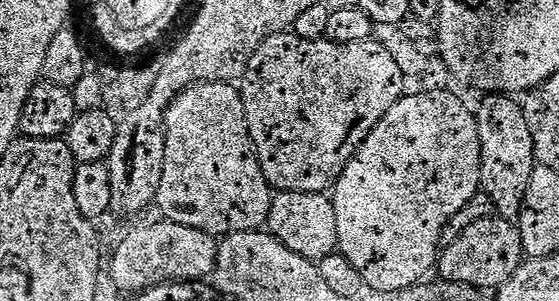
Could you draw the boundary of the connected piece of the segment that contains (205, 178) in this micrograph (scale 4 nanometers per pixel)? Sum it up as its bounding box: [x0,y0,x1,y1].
[157,83,275,239]

